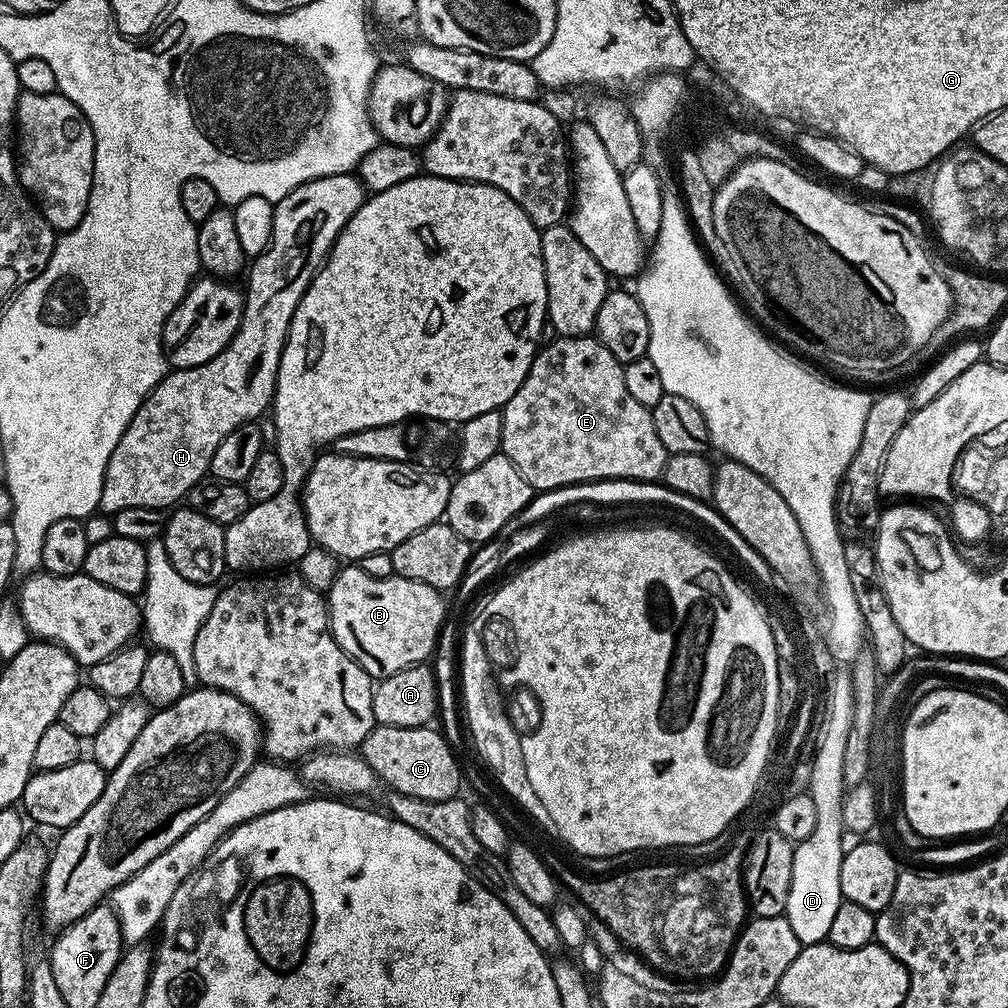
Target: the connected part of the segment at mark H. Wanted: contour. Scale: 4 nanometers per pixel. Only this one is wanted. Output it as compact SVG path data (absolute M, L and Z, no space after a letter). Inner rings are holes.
M339 172L333 176L314 178L302 186L298 186L290 194L286 194L286 198L275 201L272 237L268 243L267 250L263 252L261 256L255 257L255 259L251 261L250 267L247 269L246 277L248 276L248 288L245 287L243 289L244 313L242 314L242 322L238 326L234 338L230 338L228 345L226 345L217 356L210 358L210 362L202 362L202 366L190 366L189 368L178 368L169 371L160 379L156 389L144 399L142 406L126 426L122 438L118 438L118 446L114 446L114 450L108 453L108 465L106 466L106 474L104 475L102 488L100 489L99 511L101 513L115 514L127 508L133 508L134 506L165 510L164 508L169 507L168 509L171 509L173 506L179 505L181 501L187 497L189 490L192 489L195 484L201 483L201 481L209 475L212 459L214 458L214 450L218 450L218 446L222 446L222 438L226 438L226 434L238 430L238 426L259 421L261 419L259 416L262 415L263 412L265 415L265 413L269 411L272 397L276 395L278 366L280 365L282 350L284 349L284 343L286 342L288 331L290 330L290 322L294 318L294 310L298 310L298 302L302 302L302 294L306 294L310 282L316 277L316 271L324 266L324 261L328 258L328 251L334 246L338 234L344 229L346 222L350 218L354 218L356 211L364 205L365 199L366 189L359 175Z

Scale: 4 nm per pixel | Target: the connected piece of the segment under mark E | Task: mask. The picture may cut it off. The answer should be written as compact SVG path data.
M557 335L537 351L534 362L518 390L502 409L500 452L526 478L533 490L565 488L592 480L642 480L656 482L664 475L669 452L654 430L651 411L630 398L626 390L624 365L595 335Z

